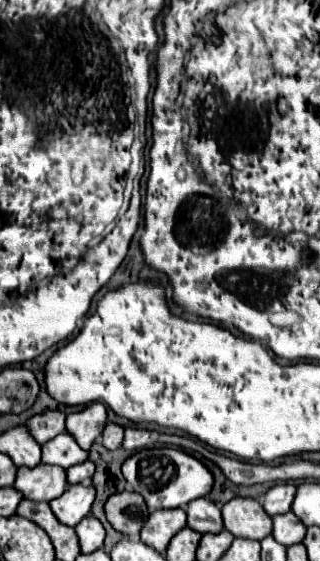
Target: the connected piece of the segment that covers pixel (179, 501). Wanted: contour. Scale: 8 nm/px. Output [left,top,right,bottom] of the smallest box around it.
[123,448,213,508]

